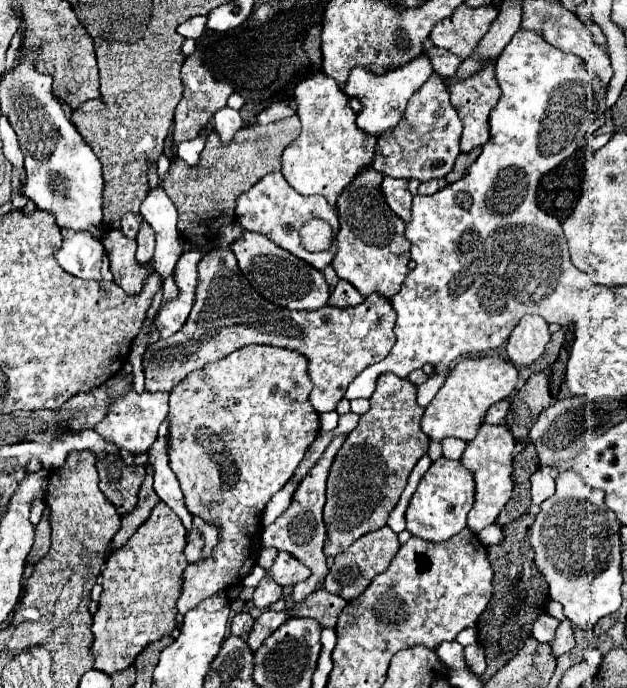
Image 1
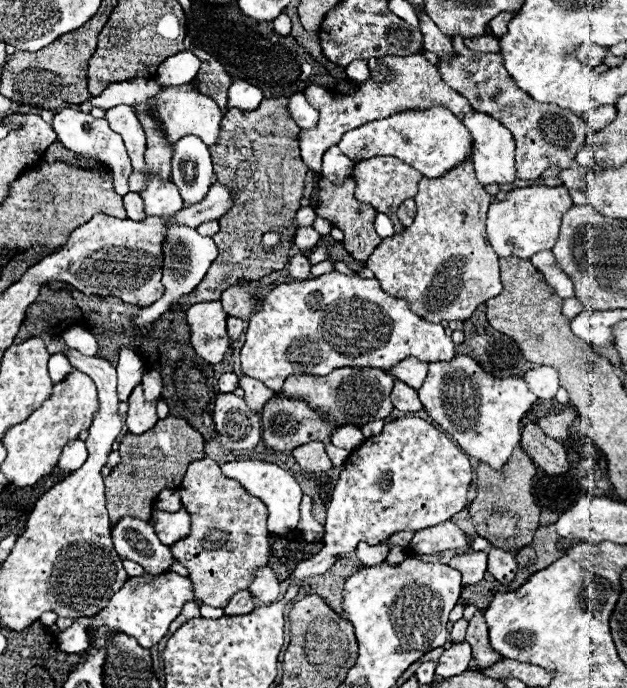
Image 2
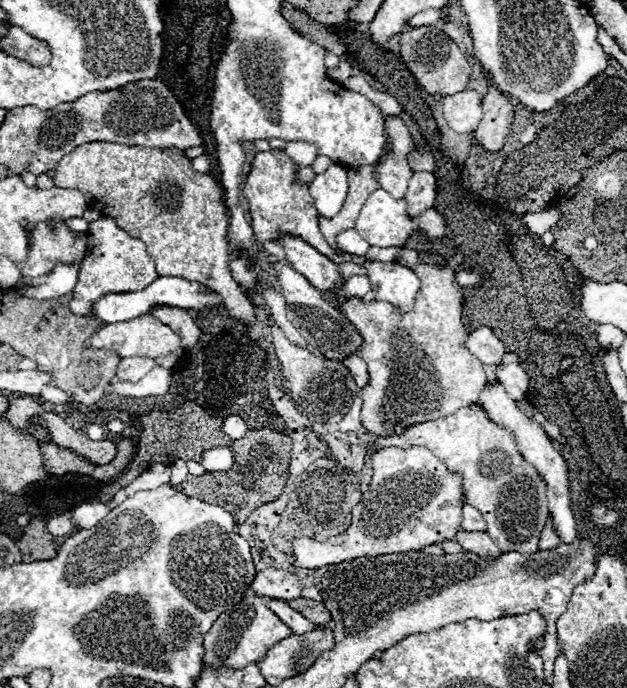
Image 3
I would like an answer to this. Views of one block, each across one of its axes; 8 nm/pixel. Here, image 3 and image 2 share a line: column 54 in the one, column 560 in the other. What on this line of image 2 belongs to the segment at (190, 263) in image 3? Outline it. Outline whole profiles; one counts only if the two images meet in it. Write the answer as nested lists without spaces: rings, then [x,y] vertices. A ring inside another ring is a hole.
[[[546,168],[540,176],[542,184],[544,186],[562,186],[562,180],[560,180],[560,168]]]

